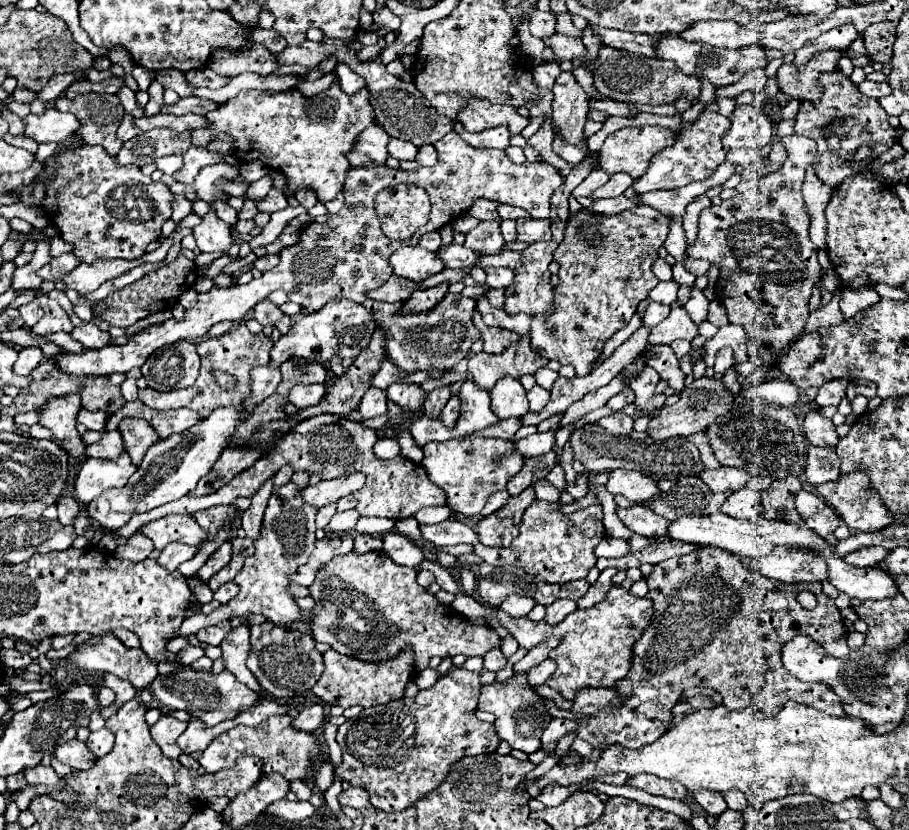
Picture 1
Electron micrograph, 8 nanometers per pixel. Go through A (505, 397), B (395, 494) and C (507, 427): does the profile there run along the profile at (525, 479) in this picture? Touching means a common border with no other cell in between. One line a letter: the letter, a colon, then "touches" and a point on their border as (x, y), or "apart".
A: apart
B: apart
C: apart

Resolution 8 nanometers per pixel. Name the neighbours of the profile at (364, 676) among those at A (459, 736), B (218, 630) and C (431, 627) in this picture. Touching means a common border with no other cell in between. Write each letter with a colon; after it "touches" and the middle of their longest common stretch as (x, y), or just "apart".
A: touches (384, 702)
B: apart
C: touches (380, 660)

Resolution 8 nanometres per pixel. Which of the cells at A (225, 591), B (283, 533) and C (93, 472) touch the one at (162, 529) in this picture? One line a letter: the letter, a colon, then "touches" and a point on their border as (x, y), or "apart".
A: apart
B: apart
C: apart

